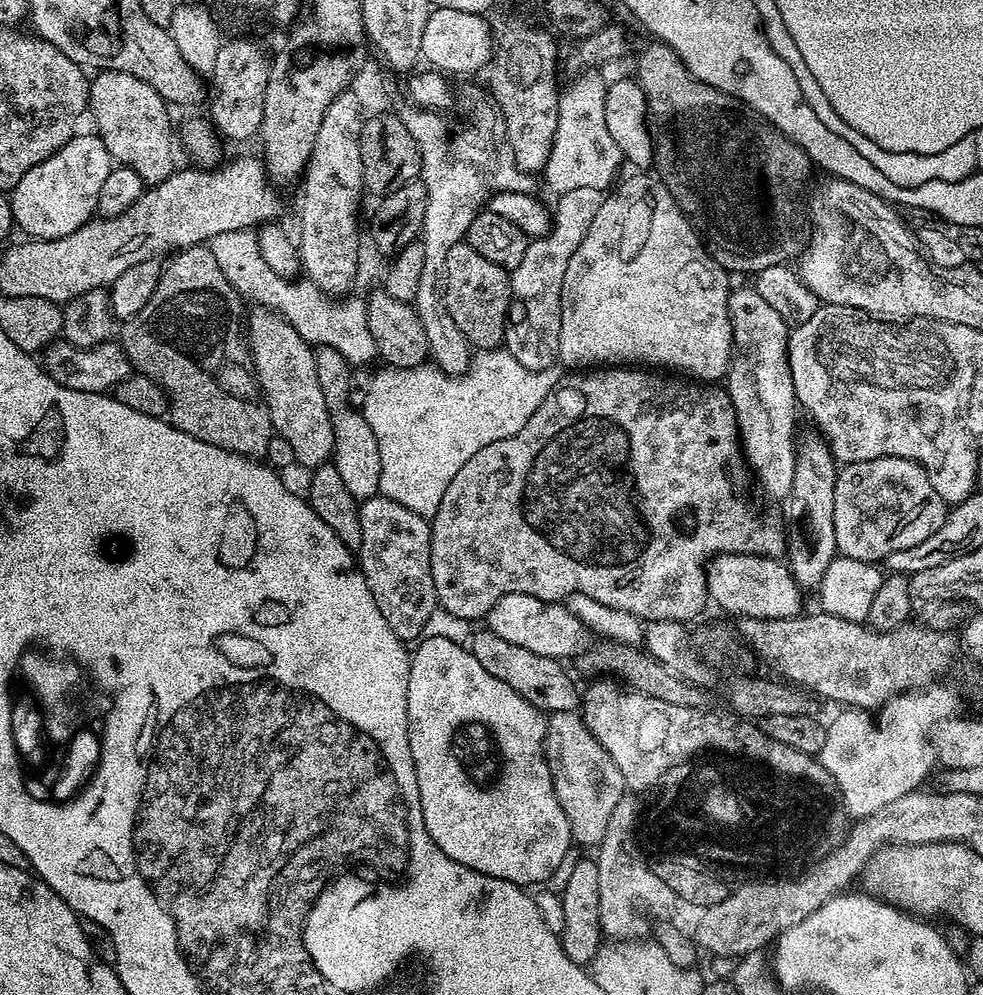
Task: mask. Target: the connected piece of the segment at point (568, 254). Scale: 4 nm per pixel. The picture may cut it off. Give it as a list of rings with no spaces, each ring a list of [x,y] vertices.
[[[582,186],[582,190],[570,190],[559,197],[554,207],[554,225],[546,236],[537,236],[531,241],[522,256],[522,262],[511,269],[512,294],[517,305],[524,307],[524,313],[515,317],[516,340],[520,345],[514,354],[527,368],[551,368],[560,356],[560,331],[563,326],[564,302],[562,284],[566,278],[566,268],[582,238],[590,234],[590,226],[602,207],[605,189]]]

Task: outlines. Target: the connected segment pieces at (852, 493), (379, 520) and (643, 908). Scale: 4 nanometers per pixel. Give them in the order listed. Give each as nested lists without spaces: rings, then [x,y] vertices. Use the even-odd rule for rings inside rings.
[[[883,456],[845,464],[837,471],[834,486],[836,551],[852,559],[883,561],[894,550],[926,542],[946,522],[949,511],[949,505],[934,490],[928,471],[913,460]]]
[[[385,494],[369,497],[359,505],[359,509],[360,572],[380,603],[382,614],[396,637],[405,642],[415,641],[421,635],[419,632],[427,626],[432,611],[438,608],[432,573],[431,523],[419,511],[412,511],[404,503]]]
[[[625,792],[624,795],[618,800],[618,805],[614,806],[613,813],[610,814],[610,819],[606,824],[606,834],[603,835],[603,838],[600,840],[599,845],[597,847],[598,854],[595,855],[595,862],[598,866],[598,888],[599,888],[599,920],[600,920],[600,929],[601,933],[610,940],[616,942],[634,942],[644,937],[647,937],[650,932],[650,922],[648,924],[648,914],[660,914],[656,916],[664,916],[662,914],[671,910],[674,903],[677,903],[678,897],[674,894],[672,888],[658,876],[657,872],[651,866],[651,863],[648,861],[645,849],[641,844],[641,841],[638,842],[638,836],[640,840],[640,832],[638,834],[638,818],[640,822],[640,817],[642,814],[642,807],[640,808],[640,802],[637,798],[639,796],[634,792]]]

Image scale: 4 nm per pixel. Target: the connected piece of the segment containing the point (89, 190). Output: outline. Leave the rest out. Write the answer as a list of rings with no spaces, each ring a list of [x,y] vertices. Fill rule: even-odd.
[[[77,134],[46,162],[26,170],[22,178],[11,189],[13,219],[29,237],[37,240],[53,240],[66,234],[74,234],[89,220],[97,215],[99,195],[108,175],[113,170],[112,153],[106,150],[99,135],[83,136]]]

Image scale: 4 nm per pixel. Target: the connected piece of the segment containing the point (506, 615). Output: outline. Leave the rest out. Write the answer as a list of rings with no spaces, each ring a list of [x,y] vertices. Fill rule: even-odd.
[[[505,592],[488,611],[486,623],[494,634],[498,634],[498,638],[506,638],[506,642],[534,650],[534,654],[557,658],[565,658],[572,651],[575,653],[581,647],[579,644],[583,642],[584,630],[586,631],[585,622],[563,603],[540,600],[529,592]]]

